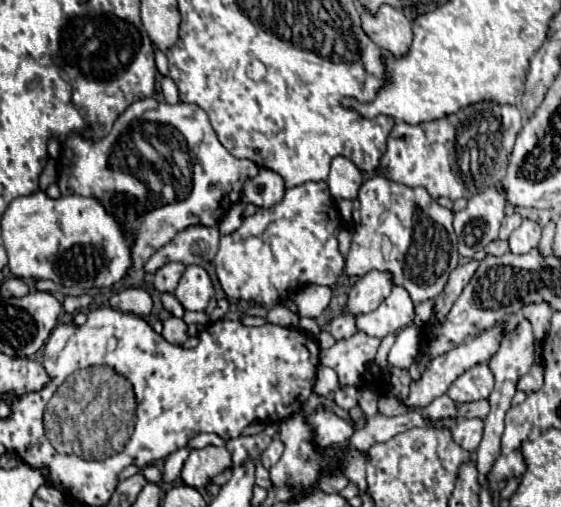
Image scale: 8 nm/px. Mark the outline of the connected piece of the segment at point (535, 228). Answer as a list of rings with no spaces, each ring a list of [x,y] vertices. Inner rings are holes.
[[[523,219],[523,223],[511,233],[509,237],[509,249],[511,253],[529,253],[531,249],[537,247],[541,239],[541,227],[535,221]]]

